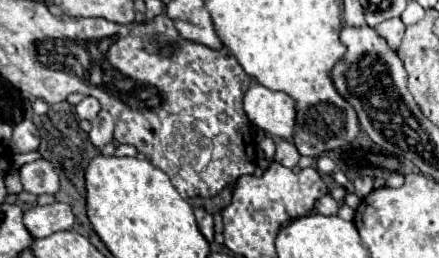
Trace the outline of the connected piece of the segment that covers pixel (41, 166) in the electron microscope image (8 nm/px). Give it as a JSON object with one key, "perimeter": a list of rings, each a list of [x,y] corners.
{"perimeter":[[[38,158],[30,164],[20,168],[20,182],[26,192],[40,196],[40,194],[56,194],[60,190],[58,174],[54,172],[52,164],[44,158]]]}

